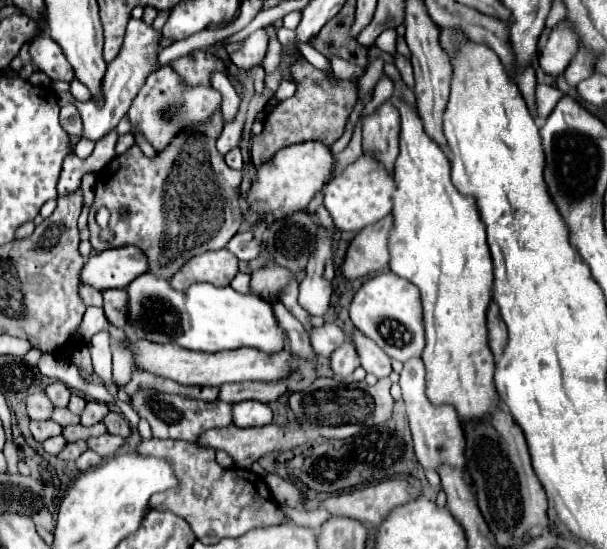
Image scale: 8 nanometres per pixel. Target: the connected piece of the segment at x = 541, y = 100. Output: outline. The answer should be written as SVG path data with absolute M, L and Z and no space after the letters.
M538 84L536 86L536 110L534 110L534 116L536 118L546 118L554 110L554 106L558 104L560 98L562 98L562 92L558 88Z

